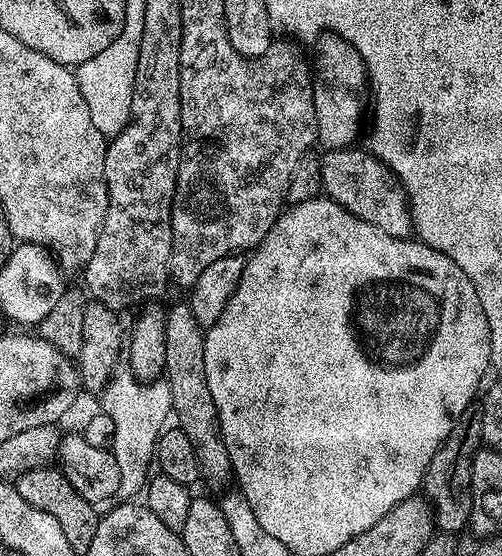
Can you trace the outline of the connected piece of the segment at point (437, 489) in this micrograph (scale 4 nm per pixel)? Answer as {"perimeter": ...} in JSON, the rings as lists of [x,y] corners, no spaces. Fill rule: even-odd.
{"perimeter":[[[471,406],[455,422],[445,445],[431,458],[431,466],[425,472],[423,496],[432,513],[433,523],[442,533],[458,534],[466,531],[471,514],[471,462],[478,448],[482,447],[481,418],[476,407]]]}

